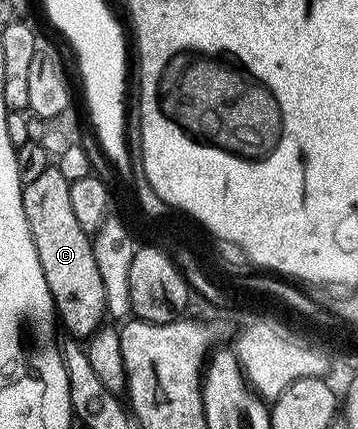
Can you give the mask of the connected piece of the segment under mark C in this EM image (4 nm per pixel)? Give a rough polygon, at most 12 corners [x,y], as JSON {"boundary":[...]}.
{"boundary":[[49,168],[26,220],[59,321],[76,340],[109,317],[93,235]]}

